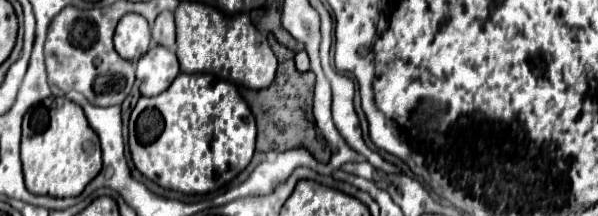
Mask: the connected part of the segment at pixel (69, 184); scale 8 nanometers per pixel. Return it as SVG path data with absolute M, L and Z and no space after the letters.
M50 95L34 105L22 121L22 167L26 189L36 195L76 197L102 169L102 147L90 127L84 109L66 99Z

